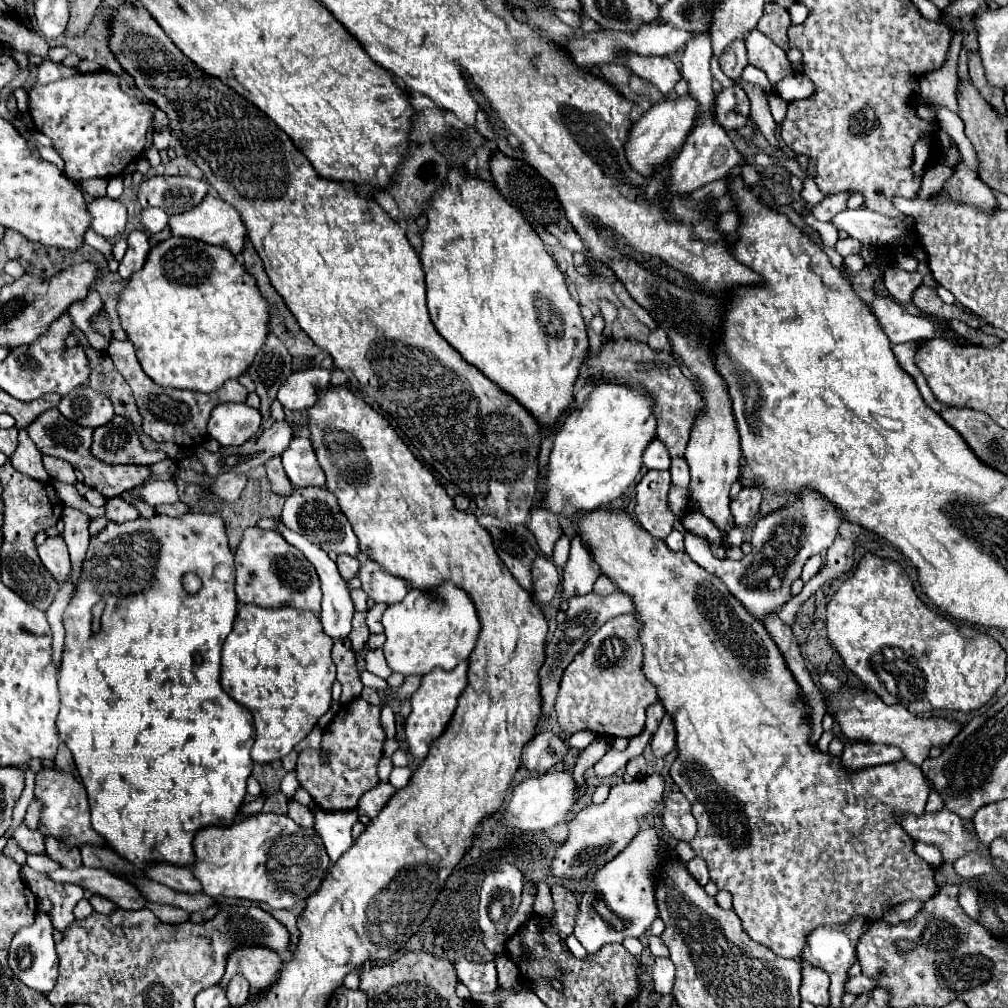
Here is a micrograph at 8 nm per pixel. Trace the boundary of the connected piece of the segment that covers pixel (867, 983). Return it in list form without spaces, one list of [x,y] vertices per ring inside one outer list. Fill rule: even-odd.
[[[858,975],[858,977],[852,977],[852,979],[846,981],[846,991],[854,993],[854,995],[860,995],[860,993],[866,993],[866,991],[874,989],[876,985],[878,985],[876,979],[866,977],[866,975]]]

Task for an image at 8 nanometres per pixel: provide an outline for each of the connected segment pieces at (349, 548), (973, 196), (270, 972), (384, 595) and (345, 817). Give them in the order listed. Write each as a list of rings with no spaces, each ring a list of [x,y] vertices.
[[[322,487],[294,489],[288,495],[288,499],[284,503],[284,511],[282,511],[280,517],[292,531],[304,535],[306,539],[316,543],[326,553],[334,551],[334,553],[346,553],[346,555],[352,555],[352,557],[356,557],[360,553],[358,539],[356,539],[346,515],[340,511],[336,497],[328,489],[322,489]]]
[[[962,159],[954,167],[954,175],[946,181],[944,189],[950,193],[952,199],[960,199],[960,201],[970,203],[970,205],[976,205],[980,209],[990,211],[990,209],[998,207],[998,203],[996,203],[992,191],[988,189],[988,185],[982,183],[978,179],[978,175],[966,171],[964,165],[962,165]]]
[[[242,947],[230,955],[220,987],[226,989],[234,975],[242,975],[250,983],[250,995],[258,997],[278,981],[280,969],[282,959],[278,953],[262,947]]]
[[[370,559],[362,563],[358,577],[362,581],[362,589],[366,591],[366,595],[376,603],[394,605],[402,601],[404,595],[408,593],[408,585],[404,579],[390,575],[376,561],[370,561]]]
[[[316,811],[314,813],[314,829],[322,837],[330,863],[336,863],[342,853],[346,853],[354,839],[350,835],[352,825],[358,819],[358,811],[338,811],[338,813],[328,813],[328,811]]]

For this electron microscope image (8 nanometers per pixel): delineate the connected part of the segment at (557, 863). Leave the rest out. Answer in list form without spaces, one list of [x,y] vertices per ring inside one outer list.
[[[654,773],[654,775],[634,779],[632,783],[618,783],[612,787],[604,803],[600,805],[592,803],[580,809],[578,813],[574,813],[574,817],[568,821],[568,837],[558,847],[550,863],[550,873],[560,879],[580,881],[592,869],[606,865],[640,831],[640,819],[658,807],[658,803],[664,797],[662,793],[664,793],[664,781],[660,775]]]

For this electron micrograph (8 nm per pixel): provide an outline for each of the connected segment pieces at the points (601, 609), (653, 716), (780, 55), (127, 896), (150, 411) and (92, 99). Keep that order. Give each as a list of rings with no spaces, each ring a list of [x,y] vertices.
[[[614,591],[612,595],[606,595],[606,597],[600,597],[596,593],[588,593],[588,595],[572,597],[568,603],[570,605],[568,605],[568,611],[566,611],[566,621],[556,627],[552,639],[546,643],[546,661],[544,661],[542,669],[538,671],[540,697],[542,697],[542,719],[548,719],[550,711],[554,709],[554,703],[556,703],[556,697],[558,697],[558,683],[562,679],[562,671],[570,665],[574,655],[578,651],[582,651],[582,647],[586,645],[590,635],[594,635],[594,631],[598,631],[598,627],[602,627],[602,623],[606,623],[608,619],[634,611],[634,605],[632,605],[630,597],[620,593],[620,591]]]
[[[652,703],[648,709],[646,709],[646,729],[650,733],[654,733],[658,729],[658,723],[662,721],[662,717],[666,715],[664,707],[660,703]]]
[[[752,31],[746,37],[746,49],[748,49],[748,63],[762,69],[772,87],[776,87],[776,83],[792,73],[792,65],[788,65],[786,53],[784,49],[780,49],[778,45],[774,45],[766,35],[762,35],[760,31]]]
[[[80,867],[76,871],[68,871],[68,869],[58,869],[50,875],[50,879],[54,881],[70,881],[70,883],[78,883],[82,885],[86,891],[94,893],[94,895],[102,895],[104,899],[116,903],[122,909],[142,909],[146,907],[144,897],[138,893],[138,889],[128,883],[126,879],[106,871],[106,869],[90,869],[90,867]]]
[[[124,339],[124,341],[110,341],[110,347],[106,349],[108,357],[114,361],[116,369],[120,371],[120,375],[126,379],[126,383],[130,385],[138,411],[142,415],[142,427],[144,433],[148,437],[152,437],[154,441],[174,441],[176,445],[184,447],[184,449],[196,449],[204,443],[204,439],[208,437],[206,433],[206,423],[210,419],[210,411],[226,401],[236,401],[236,403],[244,403],[248,391],[236,381],[226,381],[216,393],[194,393],[194,391],[182,391],[182,389],[164,389],[160,385],[156,385],[140,367],[136,355],[134,355],[134,345]]]
[[[94,71],[94,73],[78,73],[74,77],[54,81],[48,85],[32,85],[28,111],[34,119],[34,125],[40,133],[52,139],[54,149],[64,159],[64,173],[70,181],[80,183],[92,177],[116,177],[134,163],[146,147],[146,129],[152,123],[150,111],[136,99],[128,97],[120,87],[114,73]]]

